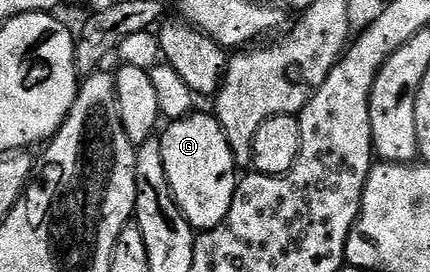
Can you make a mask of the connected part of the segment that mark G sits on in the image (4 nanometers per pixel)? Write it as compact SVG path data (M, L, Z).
M200 111L171 121L168 129L159 133L158 139L162 146L166 178L182 214L193 229L207 230L221 224L230 210L238 183L238 165L230 150L230 142L226 142L226 134L215 115L208 113L207 116Z

